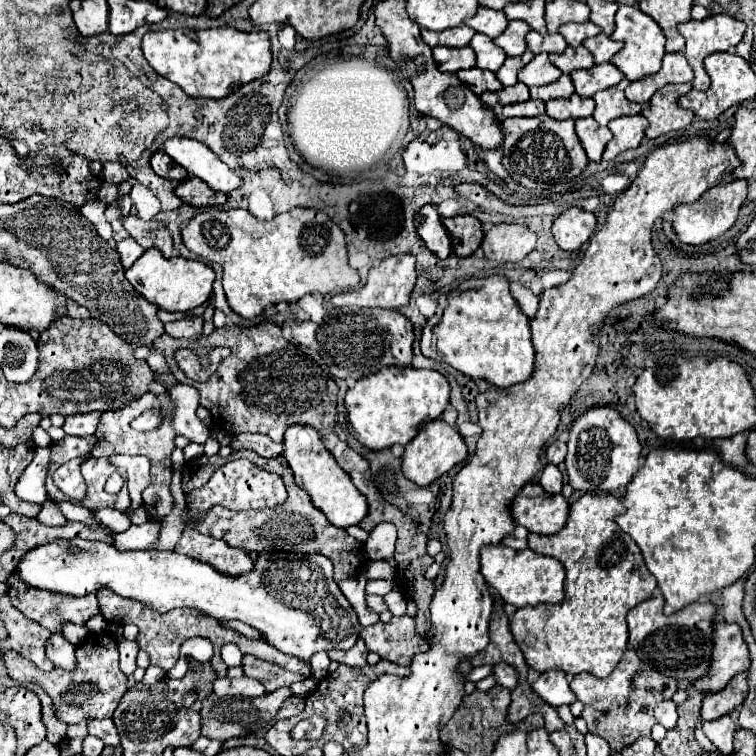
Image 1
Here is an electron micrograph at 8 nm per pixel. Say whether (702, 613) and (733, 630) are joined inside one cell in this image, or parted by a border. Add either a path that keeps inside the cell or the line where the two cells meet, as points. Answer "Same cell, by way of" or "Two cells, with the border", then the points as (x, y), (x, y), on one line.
Two cells, with the border (692, 685), (697, 678), (704, 677), (710, 670), (714, 642), (714, 623)

